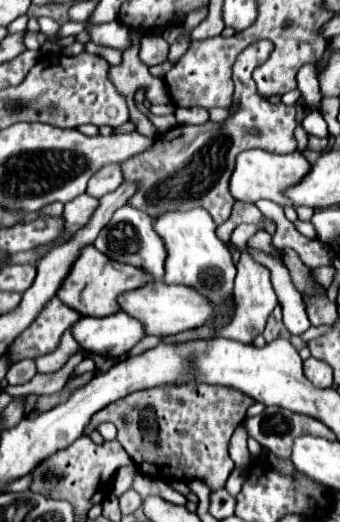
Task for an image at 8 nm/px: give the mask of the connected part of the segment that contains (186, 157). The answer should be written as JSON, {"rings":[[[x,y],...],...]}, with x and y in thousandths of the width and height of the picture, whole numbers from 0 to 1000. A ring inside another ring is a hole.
{"rings":[[[756,79],[697,109],[685,125],[691,182],[668,232],[521,239],[479,255],[450,285],[356,316],[362,343],[409,351],[409,366],[397,366],[374,393],[432,404],[432,412],[450,420],[479,404],[550,404],[568,397],[597,397],[615,404],[632,431],[650,431],[674,420],[691,393],[691,381],[674,370],[674,339],[691,324],[691,301],[726,285],[774,285],[797,293],[856,293],[874,285],[874,270],[856,259],[874,239],[868,205],[844,205],[832,197],[797,201],[756,178],[741,151],[747,132],[785,117],[797,94],[803,86],[791,79]],[[738,247],[756,247],[762,259],[738,259]]]}

